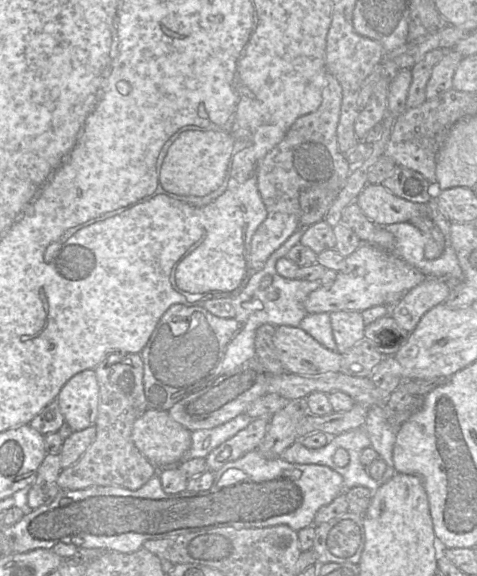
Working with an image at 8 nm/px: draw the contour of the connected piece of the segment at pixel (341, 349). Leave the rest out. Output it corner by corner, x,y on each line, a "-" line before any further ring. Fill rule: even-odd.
337,311
329,313
334,340
338,353
345,354
356,343
365,338
365,323
358,311

